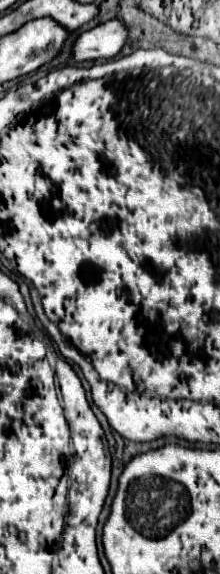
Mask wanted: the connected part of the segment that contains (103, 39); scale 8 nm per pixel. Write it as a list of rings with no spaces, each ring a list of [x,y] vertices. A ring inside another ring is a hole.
[[[120,19],[106,21],[90,31],[84,31],[72,53],[76,61],[94,61],[94,59],[112,59],[116,57],[128,41],[128,25]]]

